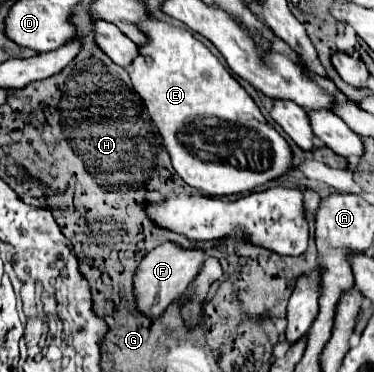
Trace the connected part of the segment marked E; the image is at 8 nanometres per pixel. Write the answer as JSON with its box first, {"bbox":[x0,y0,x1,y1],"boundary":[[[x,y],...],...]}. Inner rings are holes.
{"bbox":[95,19,293,197],"boundary":[[[151,19],[141,23],[141,31],[149,35],[149,43],[139,47],[113,23],[99,21],[95,27],[99,47],[111,61],[125,69],[131,65],[133,87],[159,127],[175,171],[187,185],[221,197],[251,191],[293,169],[289,143],[267,123],[249,93],[191,31]],[[137,53],[149,55],[151,61],[147,63]]]}

